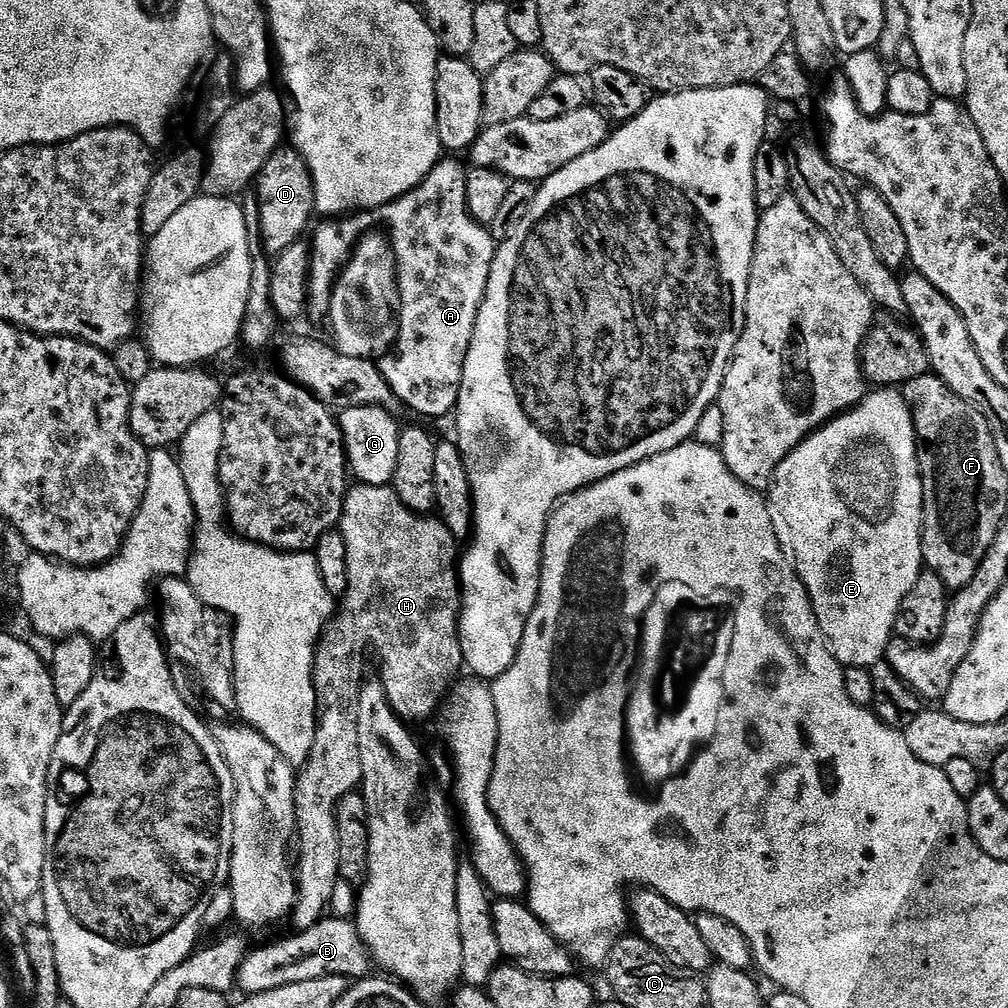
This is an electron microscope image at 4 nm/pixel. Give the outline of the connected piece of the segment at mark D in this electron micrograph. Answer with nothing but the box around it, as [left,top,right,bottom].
[254,146,316,258]

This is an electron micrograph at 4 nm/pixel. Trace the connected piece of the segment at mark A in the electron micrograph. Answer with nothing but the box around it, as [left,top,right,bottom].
[308,158,498,416]

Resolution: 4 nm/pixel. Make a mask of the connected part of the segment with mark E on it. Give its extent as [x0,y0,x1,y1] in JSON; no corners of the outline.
[770,390,925,669]

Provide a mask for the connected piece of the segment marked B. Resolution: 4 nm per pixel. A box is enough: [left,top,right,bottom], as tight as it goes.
[236,918,370,997]

